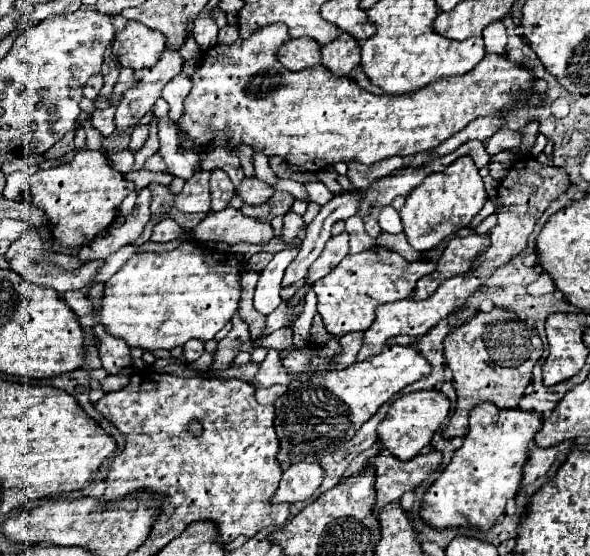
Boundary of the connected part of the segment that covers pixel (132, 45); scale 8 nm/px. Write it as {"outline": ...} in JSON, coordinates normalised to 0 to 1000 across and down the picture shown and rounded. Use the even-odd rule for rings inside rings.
{"outline":[[[215,40],[215,47],[195,61],[188,86],[205,119],[236,126],[263,119],[283,86],[283,72],[276,61],[242,47],[239,40]]]}

